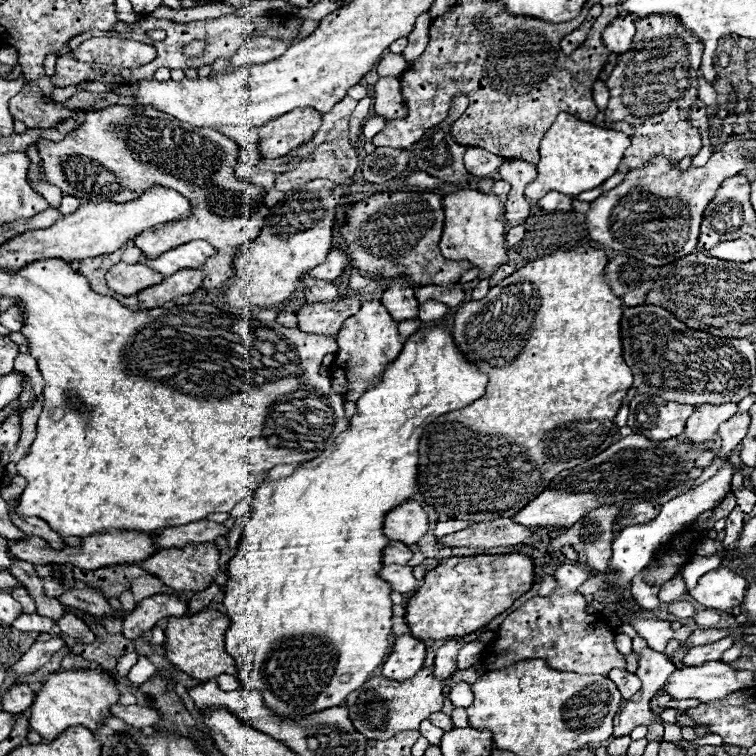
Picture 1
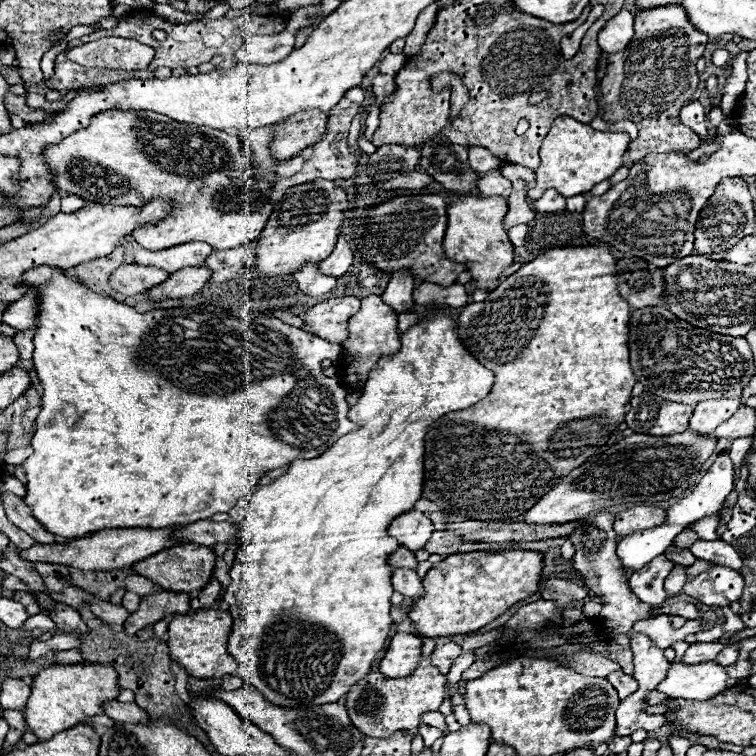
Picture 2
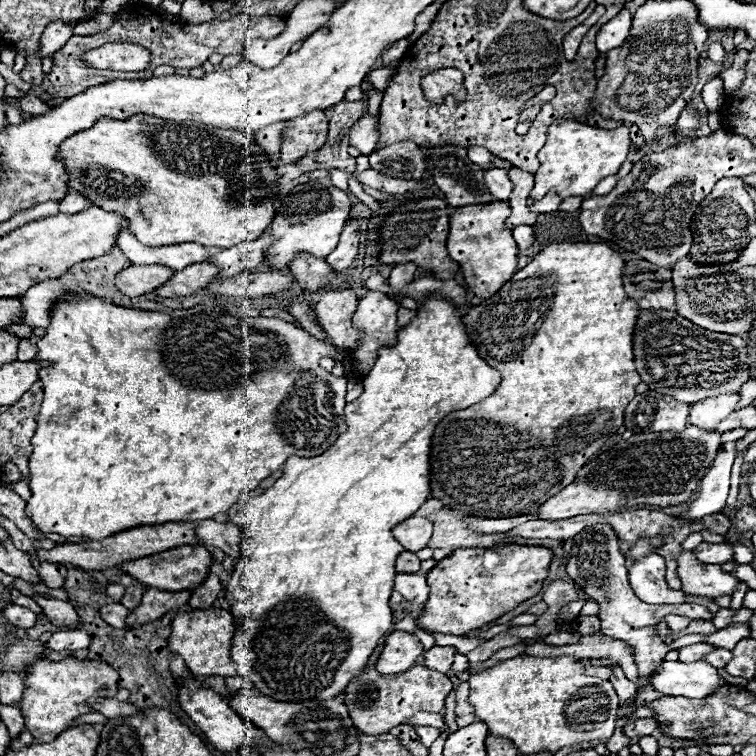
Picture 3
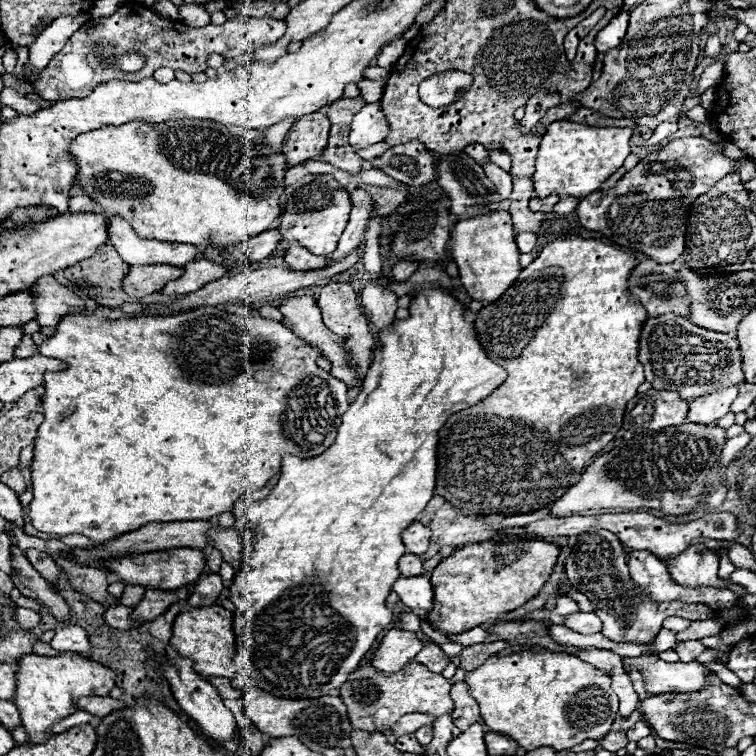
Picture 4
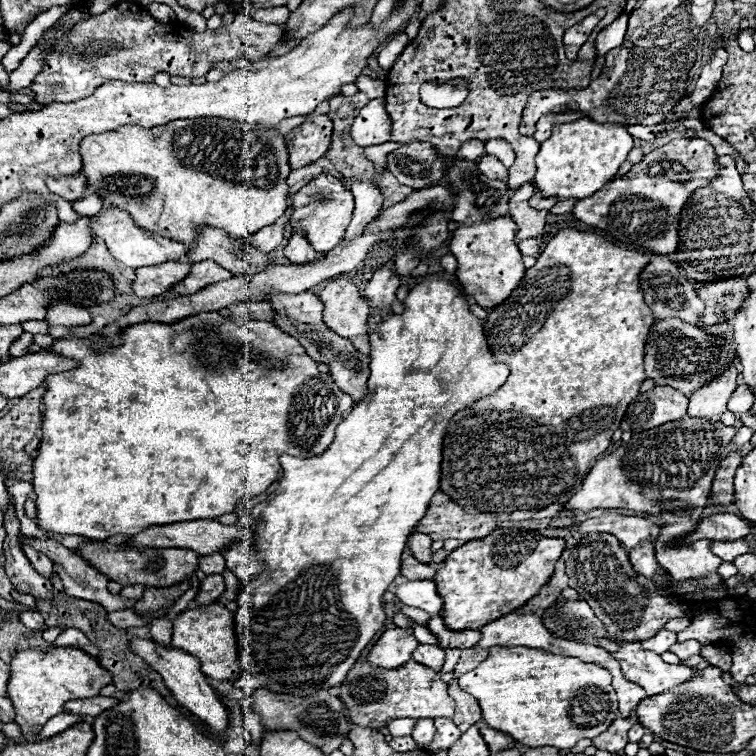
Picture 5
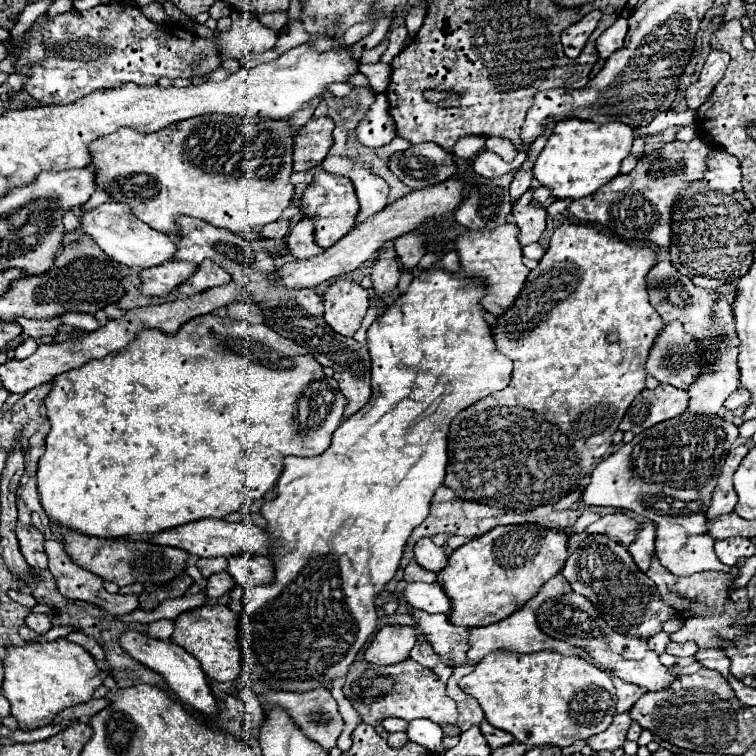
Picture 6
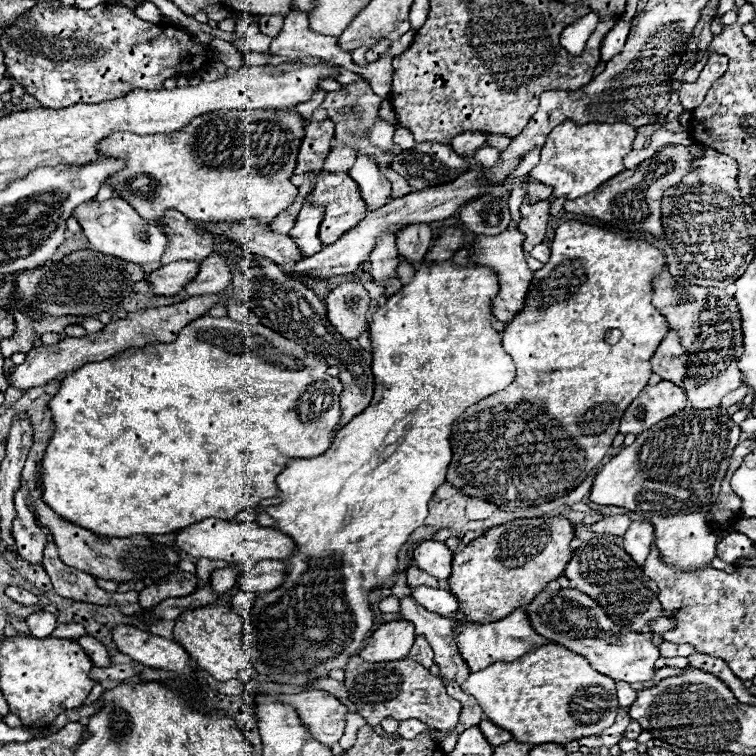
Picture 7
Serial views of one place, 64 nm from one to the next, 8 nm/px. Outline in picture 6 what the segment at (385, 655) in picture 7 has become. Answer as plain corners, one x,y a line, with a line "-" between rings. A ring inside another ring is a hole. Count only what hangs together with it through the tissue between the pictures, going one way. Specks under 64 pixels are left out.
402,624
384,626
376,634
368,650
364,652
364,658
372,664
392,666
408,660
408,654
414,648
414,644
416,644
416,634
412,626
402,626

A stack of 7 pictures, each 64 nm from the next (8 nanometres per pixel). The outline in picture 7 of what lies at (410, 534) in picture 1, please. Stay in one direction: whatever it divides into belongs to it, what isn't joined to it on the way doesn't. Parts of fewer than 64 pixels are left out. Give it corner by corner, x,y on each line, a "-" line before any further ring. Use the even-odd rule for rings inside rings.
424,540
416,546
414,552
416,552
414,562
420,570
426,570
438,580
446,580
450,576
450,564
452,564
454,554
442,542

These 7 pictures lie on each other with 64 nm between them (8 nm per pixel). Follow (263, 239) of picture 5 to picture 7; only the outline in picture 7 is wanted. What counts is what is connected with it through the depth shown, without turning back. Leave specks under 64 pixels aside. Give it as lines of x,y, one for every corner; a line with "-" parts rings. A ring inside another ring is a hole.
280,214
280,216
276,216
276,218
268,224
268,228
270,228
272,232
276,232
276,234
288,234
288,230
292,230
294,222
296,222
296,216

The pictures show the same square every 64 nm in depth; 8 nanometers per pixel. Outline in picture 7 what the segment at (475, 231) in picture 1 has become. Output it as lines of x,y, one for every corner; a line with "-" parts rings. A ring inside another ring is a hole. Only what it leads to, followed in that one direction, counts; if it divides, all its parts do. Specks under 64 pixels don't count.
506,228
504,232
496,234
496,236
482,236
478,234
470,244
468,244
468,262
470,264
480,264
480,266
488,266
498,274
498,282
500,282
500,290
498,294
492,298
492,314
496,316
496,320
500,322
508,322
514,318
514,314
518,310
522,310
524,304
524,296
528,292
530,280
532,280
532,270
526,266
526,256
522,250
522,242
524,242
524,234
520,234
518,228

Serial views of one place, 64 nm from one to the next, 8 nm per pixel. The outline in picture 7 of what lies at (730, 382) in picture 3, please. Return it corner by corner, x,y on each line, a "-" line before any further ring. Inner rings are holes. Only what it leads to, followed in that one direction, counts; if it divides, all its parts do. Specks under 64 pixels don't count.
668,330
666,338
658,344
650,364
652,364
652,372
658,374
662,380
682,386
688,370
688,354
682,348
678,330

